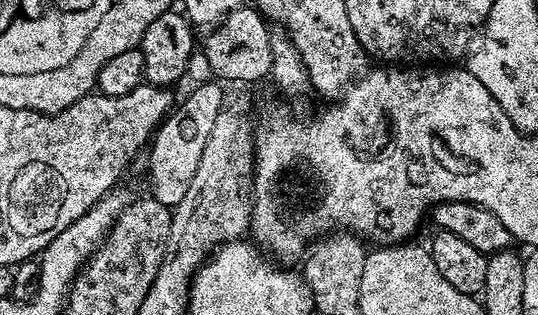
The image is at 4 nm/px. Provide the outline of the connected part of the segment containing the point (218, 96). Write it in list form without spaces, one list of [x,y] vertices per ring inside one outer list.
[[[216,80],[201,82],[181,103],[160,123],[148,146],[148,172],[151,176],[149,195],[163,206],[175,208],[185,195],[189,180],[197,171],[202,150],[214,128],[221,104],[224,103],[225,89]]]

